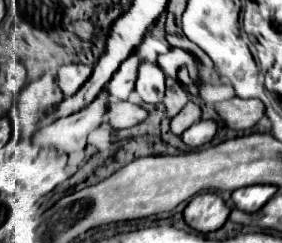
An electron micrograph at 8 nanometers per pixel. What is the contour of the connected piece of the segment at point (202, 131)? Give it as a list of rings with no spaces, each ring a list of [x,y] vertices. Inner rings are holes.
[[[200,120],[196,122],[196,126],[190,126],[184,134],[182,134],[182,140],[184,144],[188,144],[190,148],[200,148],[204,144],[208,144],[214,134],[216,134],[216,120]]]

